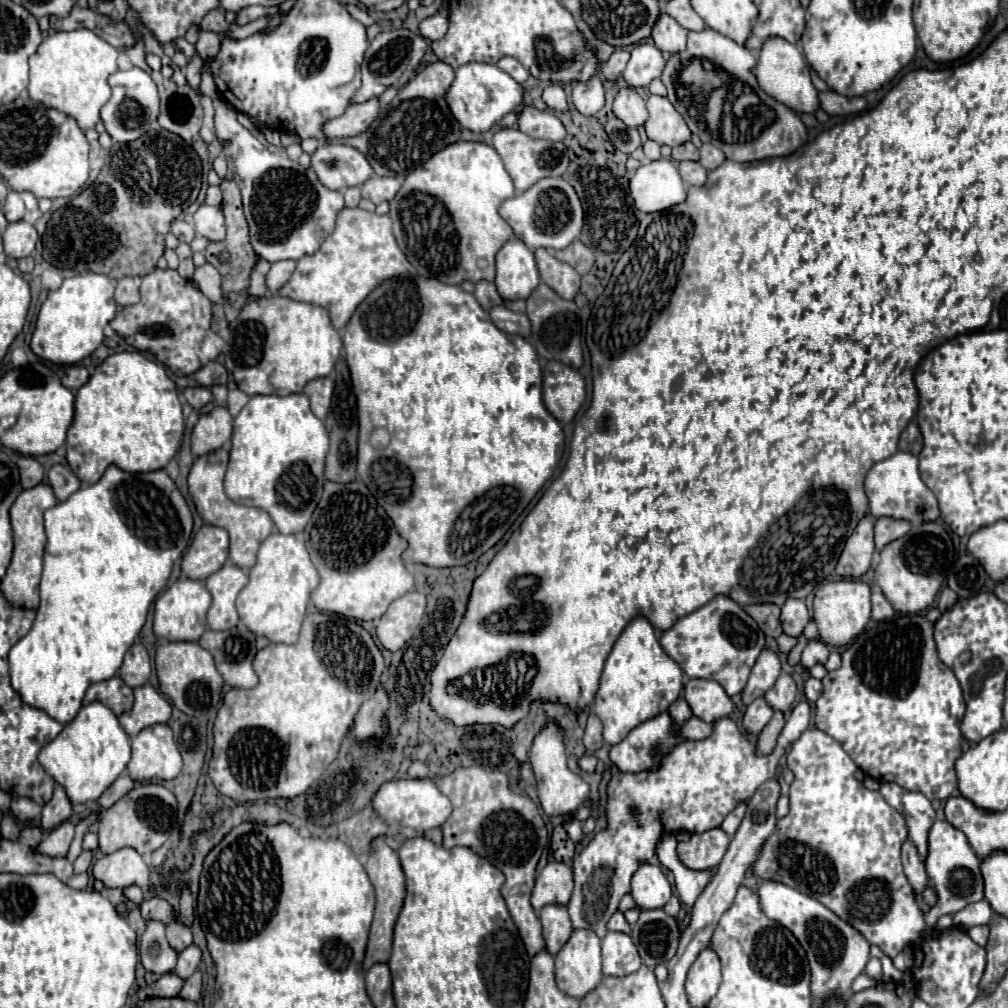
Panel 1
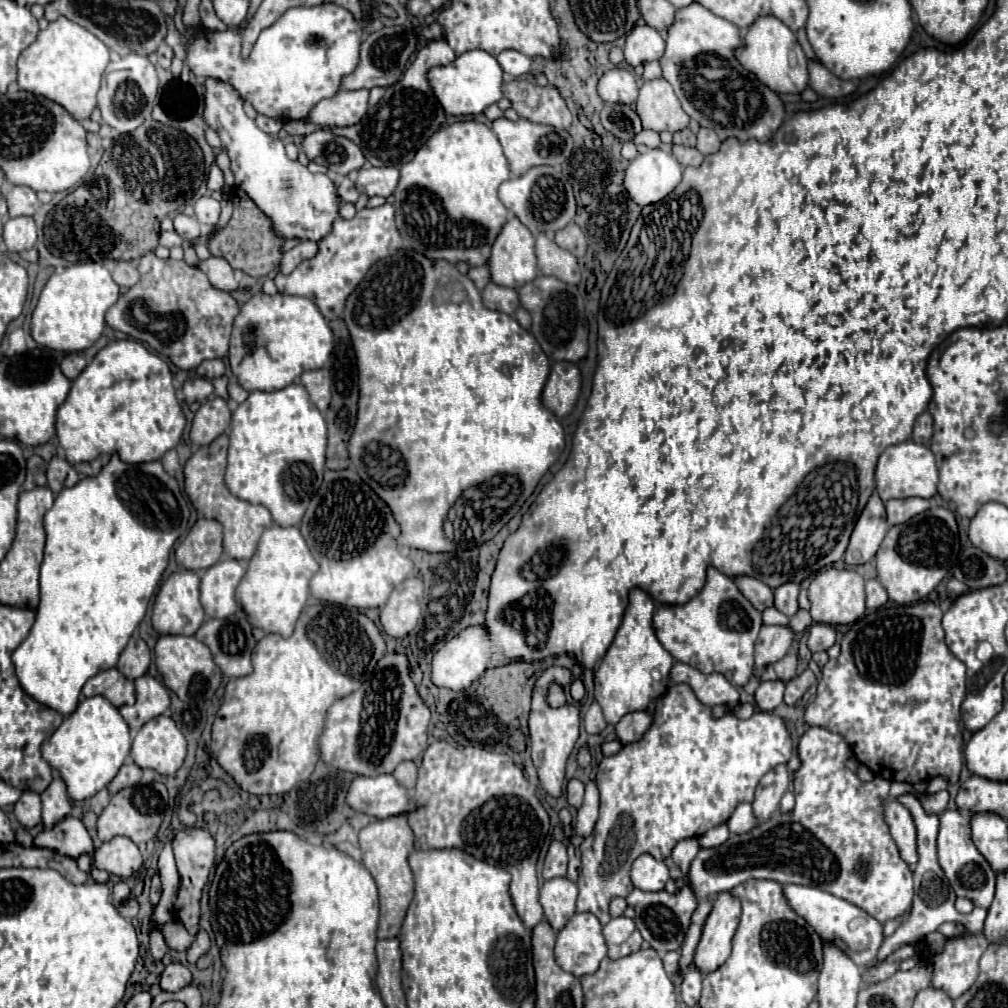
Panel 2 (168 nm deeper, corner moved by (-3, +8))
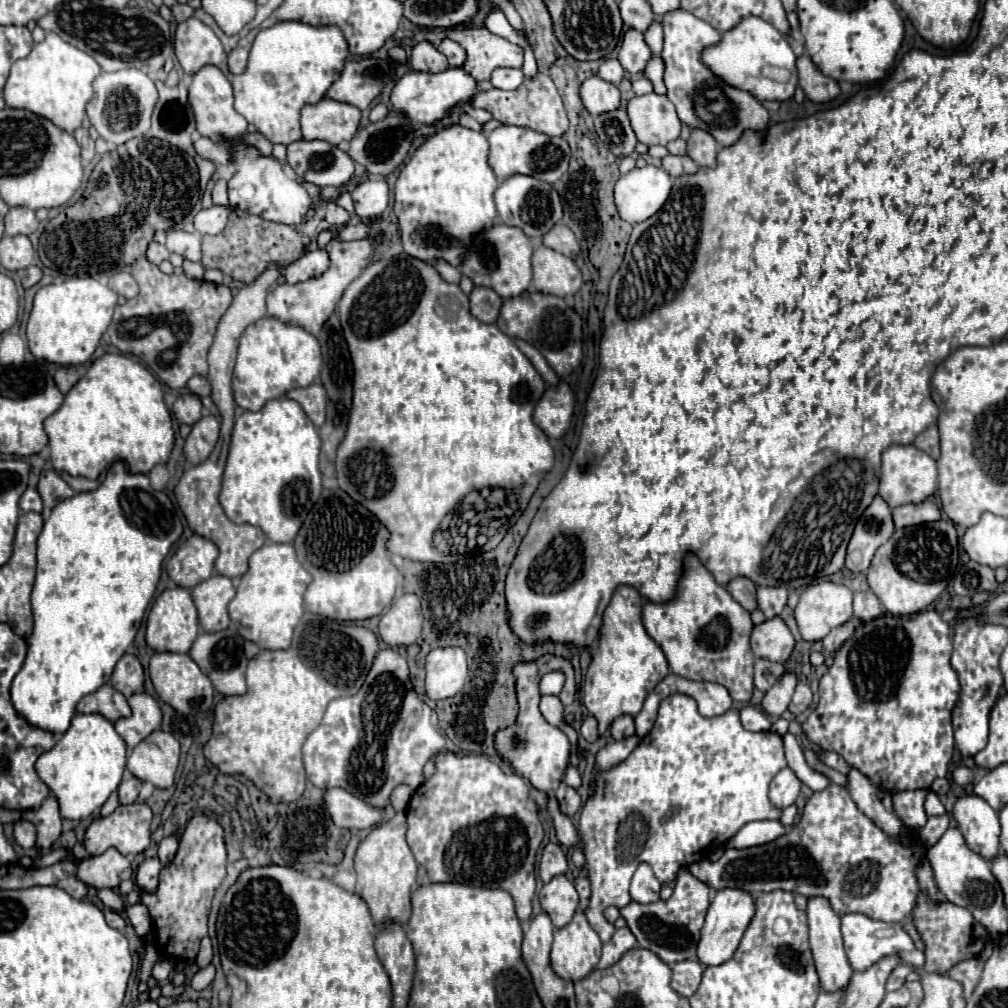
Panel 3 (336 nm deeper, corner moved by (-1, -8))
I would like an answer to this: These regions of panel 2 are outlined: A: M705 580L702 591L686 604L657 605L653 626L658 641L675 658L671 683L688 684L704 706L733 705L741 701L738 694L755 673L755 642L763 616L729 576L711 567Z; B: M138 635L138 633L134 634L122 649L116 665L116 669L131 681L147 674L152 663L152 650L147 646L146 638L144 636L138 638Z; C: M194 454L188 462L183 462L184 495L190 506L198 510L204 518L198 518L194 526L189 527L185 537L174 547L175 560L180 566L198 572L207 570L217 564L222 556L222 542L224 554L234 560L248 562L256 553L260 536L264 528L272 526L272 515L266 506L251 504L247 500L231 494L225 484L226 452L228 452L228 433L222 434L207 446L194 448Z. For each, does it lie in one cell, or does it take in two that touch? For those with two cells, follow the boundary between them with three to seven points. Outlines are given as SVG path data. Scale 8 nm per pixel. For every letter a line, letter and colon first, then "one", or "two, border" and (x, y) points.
A: two, border (675, 661), (687, 663), (704, 673), (717, 671), (740, 690)
B: one
C: two, border (204, 518), (215, 519), (223, 527), (224, 541)

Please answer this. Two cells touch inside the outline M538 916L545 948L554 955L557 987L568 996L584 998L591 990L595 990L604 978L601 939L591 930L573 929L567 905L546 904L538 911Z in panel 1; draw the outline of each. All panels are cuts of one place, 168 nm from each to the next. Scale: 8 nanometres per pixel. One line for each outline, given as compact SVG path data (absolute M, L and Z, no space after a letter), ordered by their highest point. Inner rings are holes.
M546 904L538 911L545 948L551 955L563 948L573 932L567 905Z
M574 929L563 948L554 955L555 978L557 987L568 996L581 999L591 990L595 990L604 978L602 972L601 939L595 932L586 929Z

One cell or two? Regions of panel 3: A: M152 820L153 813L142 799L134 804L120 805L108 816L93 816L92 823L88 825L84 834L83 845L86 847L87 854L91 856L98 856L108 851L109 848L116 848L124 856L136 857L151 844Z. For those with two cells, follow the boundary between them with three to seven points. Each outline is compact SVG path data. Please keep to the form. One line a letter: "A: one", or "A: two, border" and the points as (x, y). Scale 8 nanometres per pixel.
A: one

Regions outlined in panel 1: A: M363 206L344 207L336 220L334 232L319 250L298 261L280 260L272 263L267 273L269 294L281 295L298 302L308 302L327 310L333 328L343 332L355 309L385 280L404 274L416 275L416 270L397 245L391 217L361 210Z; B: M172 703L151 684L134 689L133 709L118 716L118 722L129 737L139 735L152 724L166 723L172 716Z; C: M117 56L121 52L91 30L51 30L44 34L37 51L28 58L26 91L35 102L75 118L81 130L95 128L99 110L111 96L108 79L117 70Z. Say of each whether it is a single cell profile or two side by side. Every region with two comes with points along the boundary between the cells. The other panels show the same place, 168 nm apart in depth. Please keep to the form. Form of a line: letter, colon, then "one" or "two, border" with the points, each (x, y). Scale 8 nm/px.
A: two, border (296, 261), (294, 270), (277, 291), (278, 294)
B: one
C: one

